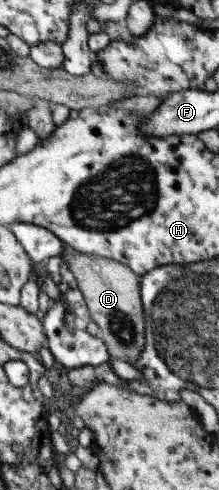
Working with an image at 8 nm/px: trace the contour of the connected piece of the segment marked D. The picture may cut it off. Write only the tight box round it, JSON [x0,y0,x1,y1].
[61,246,144,363]

